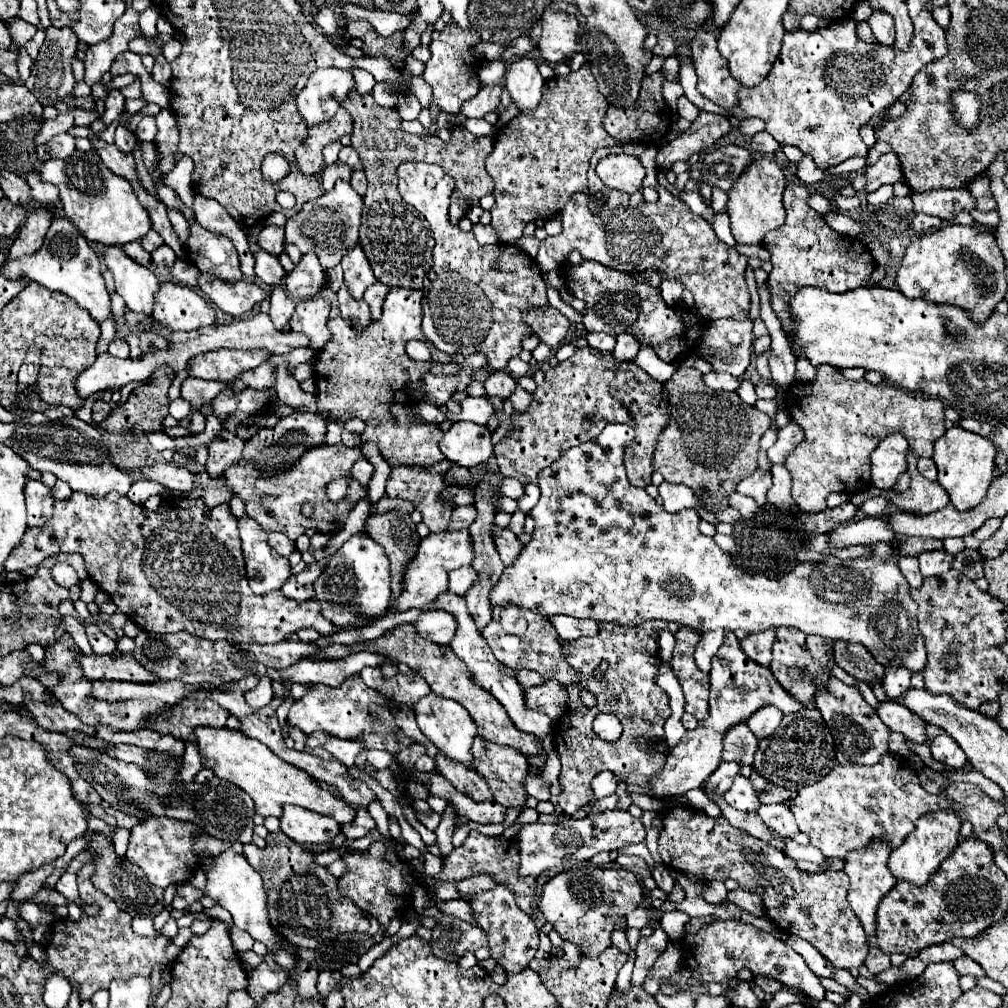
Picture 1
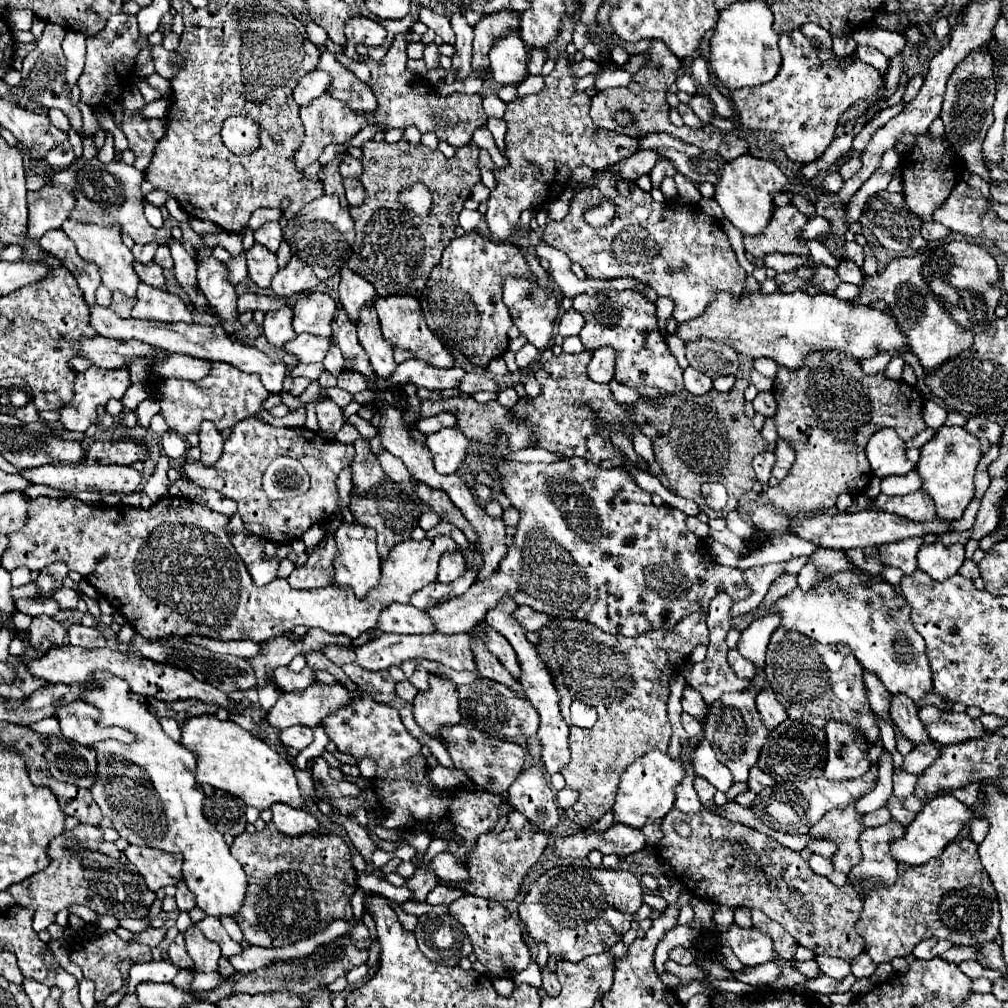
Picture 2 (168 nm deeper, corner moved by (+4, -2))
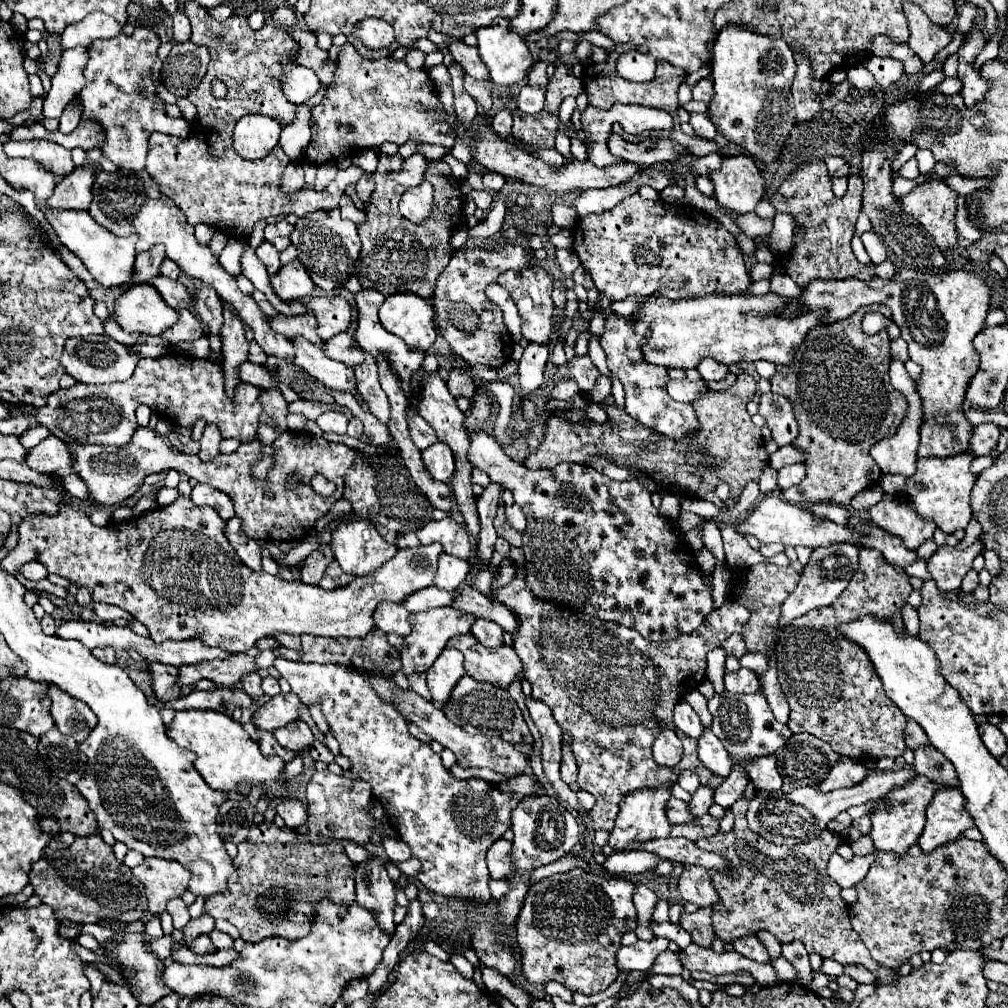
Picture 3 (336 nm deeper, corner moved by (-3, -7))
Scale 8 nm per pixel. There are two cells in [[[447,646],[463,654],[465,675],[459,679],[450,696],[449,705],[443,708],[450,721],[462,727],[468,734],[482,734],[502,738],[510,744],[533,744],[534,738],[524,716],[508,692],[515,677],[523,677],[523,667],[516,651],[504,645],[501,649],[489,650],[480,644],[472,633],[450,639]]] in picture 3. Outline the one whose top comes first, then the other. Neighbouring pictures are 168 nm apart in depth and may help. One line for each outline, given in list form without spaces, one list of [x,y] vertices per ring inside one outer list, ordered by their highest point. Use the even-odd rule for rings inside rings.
[[[472,633],[450,639],[447,646],[453,647],[463,654],[465,675],[474,678],[477,682],[487,682],[508,689],[515,677],[523,677],[522,662],[516,655],[516,651],[510,646],[504,645],[501,649],[496,650],[486,649]]]
[[[468,675],[459,679],[452,696],[450,696],[449,705],[445,705],[443,711],[450,721],[462,727],[462,730],[468,734],[502,738],[512,745],[532,745],[534,742],[528,724],[508,689],[487,682],[477,682]]]

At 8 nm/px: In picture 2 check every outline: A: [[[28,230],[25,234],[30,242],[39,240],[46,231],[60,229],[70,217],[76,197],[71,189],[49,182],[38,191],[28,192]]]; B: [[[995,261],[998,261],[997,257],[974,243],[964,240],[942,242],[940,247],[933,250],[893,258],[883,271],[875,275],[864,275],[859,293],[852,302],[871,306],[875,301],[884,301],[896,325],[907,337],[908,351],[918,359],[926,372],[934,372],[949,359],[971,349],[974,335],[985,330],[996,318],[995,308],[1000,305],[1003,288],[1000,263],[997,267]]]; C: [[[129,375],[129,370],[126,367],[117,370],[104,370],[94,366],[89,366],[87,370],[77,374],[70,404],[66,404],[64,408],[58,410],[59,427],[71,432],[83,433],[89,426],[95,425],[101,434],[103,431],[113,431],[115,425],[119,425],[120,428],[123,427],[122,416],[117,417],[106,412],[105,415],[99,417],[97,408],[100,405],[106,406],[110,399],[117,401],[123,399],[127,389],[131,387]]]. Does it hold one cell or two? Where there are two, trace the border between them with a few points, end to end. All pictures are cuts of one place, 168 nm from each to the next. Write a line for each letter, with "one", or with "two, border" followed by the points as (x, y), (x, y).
A: one
B: one
C: one

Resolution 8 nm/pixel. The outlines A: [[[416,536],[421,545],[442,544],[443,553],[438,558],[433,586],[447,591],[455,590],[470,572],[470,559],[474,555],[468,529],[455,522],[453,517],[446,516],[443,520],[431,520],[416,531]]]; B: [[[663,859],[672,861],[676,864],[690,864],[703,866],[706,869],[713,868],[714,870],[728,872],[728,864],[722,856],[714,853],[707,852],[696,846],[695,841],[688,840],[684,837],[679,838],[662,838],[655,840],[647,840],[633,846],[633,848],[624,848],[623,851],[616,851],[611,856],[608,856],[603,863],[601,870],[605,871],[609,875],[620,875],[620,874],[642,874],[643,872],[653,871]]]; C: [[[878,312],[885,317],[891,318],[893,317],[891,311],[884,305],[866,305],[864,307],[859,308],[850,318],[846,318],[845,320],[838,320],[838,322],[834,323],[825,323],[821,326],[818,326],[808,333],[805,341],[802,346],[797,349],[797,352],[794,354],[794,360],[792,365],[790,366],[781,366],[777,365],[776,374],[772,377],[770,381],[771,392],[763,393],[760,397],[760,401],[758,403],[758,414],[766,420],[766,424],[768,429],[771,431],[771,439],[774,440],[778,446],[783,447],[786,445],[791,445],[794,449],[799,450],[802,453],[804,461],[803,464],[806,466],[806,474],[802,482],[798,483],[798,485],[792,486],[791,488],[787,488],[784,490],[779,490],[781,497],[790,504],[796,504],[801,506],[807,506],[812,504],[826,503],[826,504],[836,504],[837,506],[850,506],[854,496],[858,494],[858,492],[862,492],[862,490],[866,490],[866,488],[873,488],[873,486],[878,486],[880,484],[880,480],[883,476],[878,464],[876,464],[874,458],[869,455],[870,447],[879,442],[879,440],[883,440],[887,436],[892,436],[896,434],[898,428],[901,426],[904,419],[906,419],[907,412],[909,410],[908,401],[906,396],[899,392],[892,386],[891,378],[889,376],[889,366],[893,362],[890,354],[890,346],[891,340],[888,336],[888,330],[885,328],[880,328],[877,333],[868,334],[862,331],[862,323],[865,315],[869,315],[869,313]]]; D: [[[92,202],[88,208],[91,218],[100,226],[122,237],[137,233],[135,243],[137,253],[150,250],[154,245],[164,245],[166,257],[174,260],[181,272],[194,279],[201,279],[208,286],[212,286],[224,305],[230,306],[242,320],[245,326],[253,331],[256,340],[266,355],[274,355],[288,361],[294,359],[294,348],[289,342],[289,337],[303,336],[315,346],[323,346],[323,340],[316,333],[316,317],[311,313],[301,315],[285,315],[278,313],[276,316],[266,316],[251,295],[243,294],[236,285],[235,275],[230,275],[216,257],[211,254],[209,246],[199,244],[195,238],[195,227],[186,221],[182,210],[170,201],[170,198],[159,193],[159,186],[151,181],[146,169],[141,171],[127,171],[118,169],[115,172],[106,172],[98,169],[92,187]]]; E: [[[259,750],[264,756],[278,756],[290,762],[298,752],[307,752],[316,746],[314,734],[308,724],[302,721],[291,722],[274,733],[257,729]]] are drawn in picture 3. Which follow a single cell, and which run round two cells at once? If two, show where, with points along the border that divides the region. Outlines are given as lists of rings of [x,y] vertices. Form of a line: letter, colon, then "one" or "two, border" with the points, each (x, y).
A: two, border (443, 553), (452, 553), (469, 560)
B: two, border (631, 848), (657, 853), (663, 858)
C: two, border (771, 392), (785, 397), (791, 406), (798, 428), (798, 432), (791, 444)
D: two, border (267, 317), (266, 323), (272, 329), (288, 337)
E: two, border (274, 733), (275, 739), (283, 747), (292, 749), (296, 753)

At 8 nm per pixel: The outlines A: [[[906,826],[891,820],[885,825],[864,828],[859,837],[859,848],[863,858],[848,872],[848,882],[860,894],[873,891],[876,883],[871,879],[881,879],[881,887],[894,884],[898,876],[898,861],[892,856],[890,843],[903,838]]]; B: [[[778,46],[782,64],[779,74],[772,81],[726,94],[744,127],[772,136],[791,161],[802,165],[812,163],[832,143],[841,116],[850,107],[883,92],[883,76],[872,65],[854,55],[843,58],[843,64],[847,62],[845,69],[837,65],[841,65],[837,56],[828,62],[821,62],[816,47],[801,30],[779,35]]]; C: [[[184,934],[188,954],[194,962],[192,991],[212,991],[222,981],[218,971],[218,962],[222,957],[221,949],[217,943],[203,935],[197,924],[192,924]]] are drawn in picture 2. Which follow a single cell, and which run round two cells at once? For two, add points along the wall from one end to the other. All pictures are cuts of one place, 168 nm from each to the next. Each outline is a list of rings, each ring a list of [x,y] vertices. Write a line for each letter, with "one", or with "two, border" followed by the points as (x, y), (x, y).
A: one
B: one
C: one

